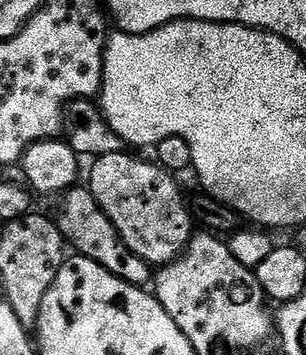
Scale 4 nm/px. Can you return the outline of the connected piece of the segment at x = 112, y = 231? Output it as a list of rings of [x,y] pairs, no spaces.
[[[77,184],[71,190],[63,191],[60,200],[58,225],[61,232],[64,233],[65,243],[71,249],[73,246],[76,249],[73,251],[79,257],[94,260],[94,264],[102,264],[102,268],[106,268],[106,272],[110,272],[135,286],[147,287],[153,281],[153,267],[149,266],[146,260],[142,260],[134,252],[130,252],[130,248],[126,248],[122,236],[116,231],[114,224],[106,216],[106,212],[102,212],[98,200],[94,200],[94,196],[87,185]]]

